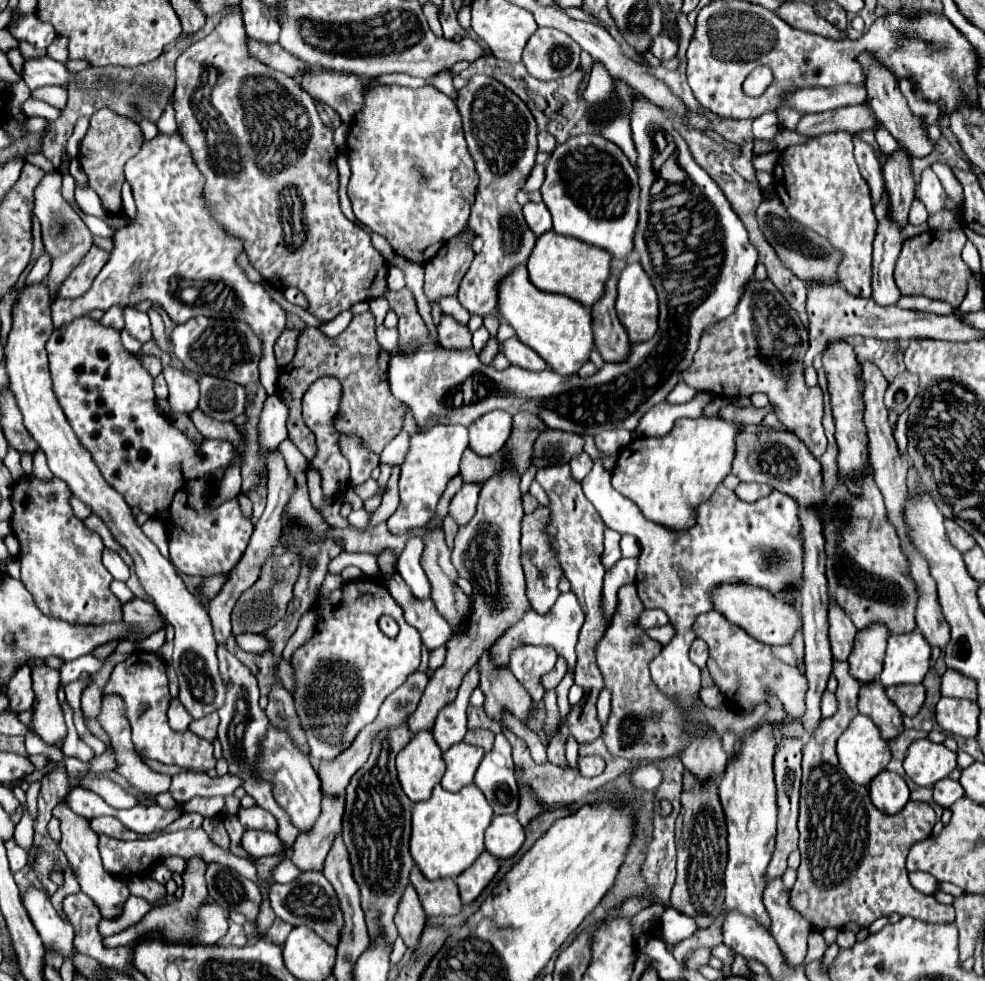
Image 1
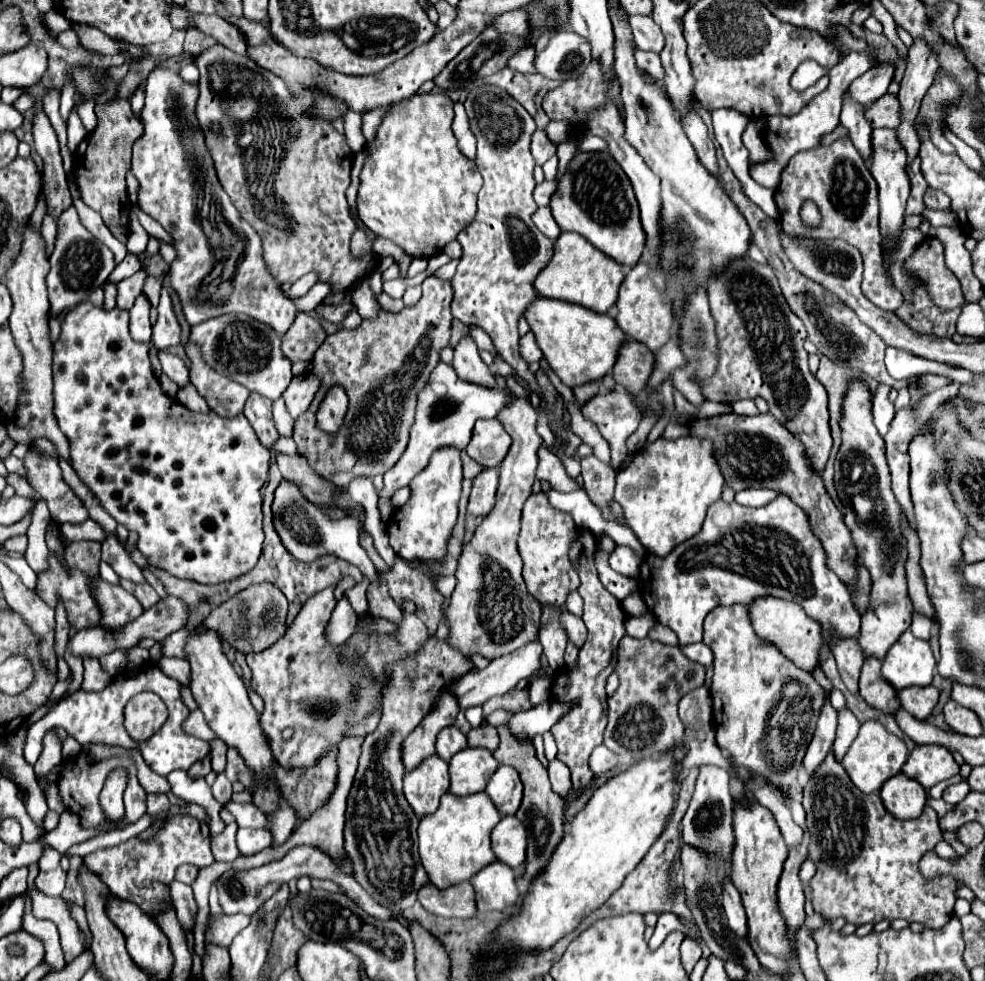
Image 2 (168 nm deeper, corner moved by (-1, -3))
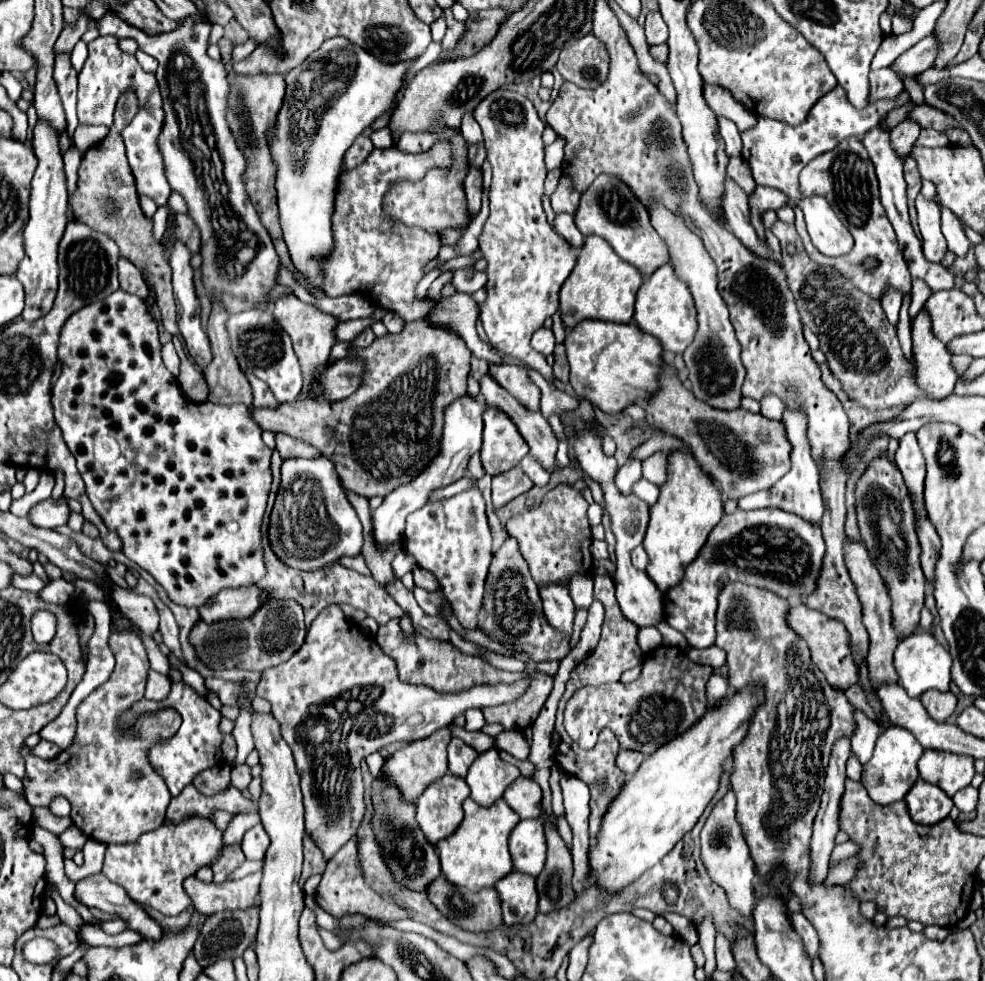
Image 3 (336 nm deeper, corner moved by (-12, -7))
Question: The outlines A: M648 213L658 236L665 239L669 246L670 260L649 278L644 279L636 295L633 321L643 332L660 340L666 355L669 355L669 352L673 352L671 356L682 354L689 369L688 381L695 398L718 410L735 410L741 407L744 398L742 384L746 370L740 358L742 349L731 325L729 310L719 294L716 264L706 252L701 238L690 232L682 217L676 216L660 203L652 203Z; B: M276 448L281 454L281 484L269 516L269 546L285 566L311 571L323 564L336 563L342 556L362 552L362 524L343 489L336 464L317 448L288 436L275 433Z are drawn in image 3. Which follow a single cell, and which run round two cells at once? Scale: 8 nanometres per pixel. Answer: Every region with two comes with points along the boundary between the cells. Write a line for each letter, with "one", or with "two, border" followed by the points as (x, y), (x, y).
A: two, border (669, 262), (673, 271), (687, 285), (697, 313), (696, 331), (692, 341), (683, 353)
B: two, border (320, 454), (312, 458), (294, 456), (283, 460)

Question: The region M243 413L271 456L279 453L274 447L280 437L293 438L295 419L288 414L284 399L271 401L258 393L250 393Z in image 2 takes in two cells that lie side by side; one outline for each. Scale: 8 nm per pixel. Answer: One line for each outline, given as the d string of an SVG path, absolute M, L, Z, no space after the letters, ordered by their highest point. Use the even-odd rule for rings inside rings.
M250 393L243 413L247 416L252 428L254 428L262 446L268 449L271 456L276 457L279 452L274 447L281 436L274 425L272 405L273 401L270 399L262 397L258 393Z
M284 399L273 401L272 416L278 434L284 438L293 438L295 419L291 418L290 414L288 414Z

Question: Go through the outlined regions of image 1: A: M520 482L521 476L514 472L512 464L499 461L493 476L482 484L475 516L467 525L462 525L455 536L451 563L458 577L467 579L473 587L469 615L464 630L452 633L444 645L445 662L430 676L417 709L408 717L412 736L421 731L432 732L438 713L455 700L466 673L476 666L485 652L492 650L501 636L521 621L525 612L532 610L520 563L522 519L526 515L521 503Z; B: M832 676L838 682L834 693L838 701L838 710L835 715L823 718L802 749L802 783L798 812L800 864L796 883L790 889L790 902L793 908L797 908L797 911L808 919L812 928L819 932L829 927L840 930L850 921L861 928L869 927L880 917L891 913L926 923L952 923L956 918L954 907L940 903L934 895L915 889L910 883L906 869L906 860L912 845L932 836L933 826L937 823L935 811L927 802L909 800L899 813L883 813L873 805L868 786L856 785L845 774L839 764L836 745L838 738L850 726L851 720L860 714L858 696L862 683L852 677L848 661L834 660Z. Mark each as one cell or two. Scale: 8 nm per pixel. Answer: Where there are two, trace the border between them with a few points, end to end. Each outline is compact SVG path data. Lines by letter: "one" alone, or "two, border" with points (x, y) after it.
A: one
B: one

